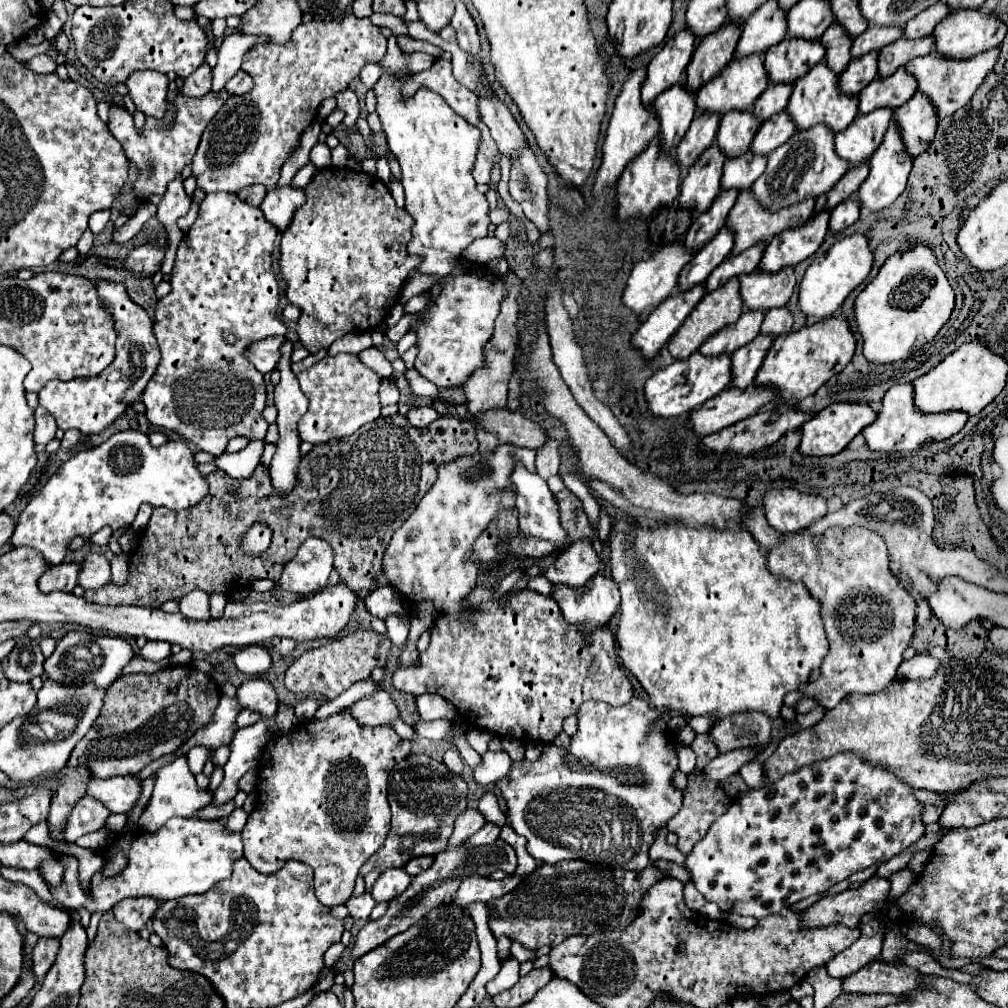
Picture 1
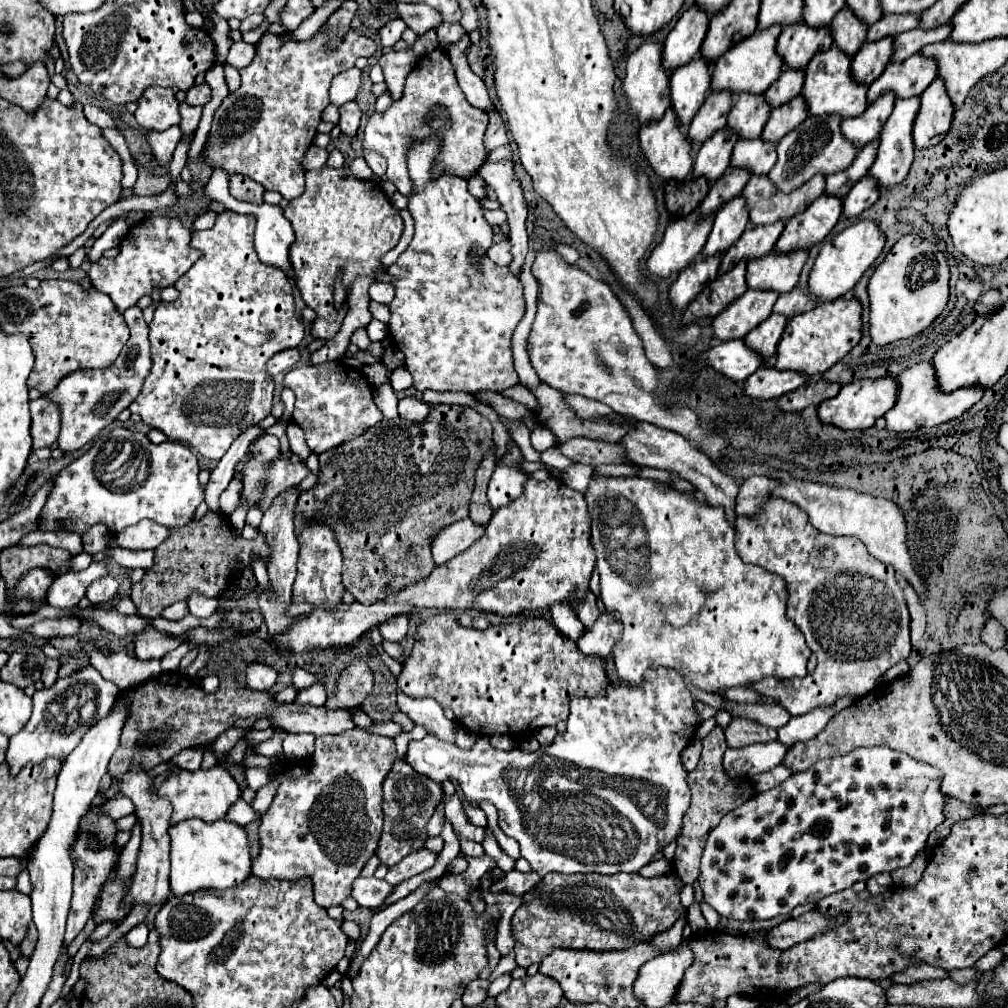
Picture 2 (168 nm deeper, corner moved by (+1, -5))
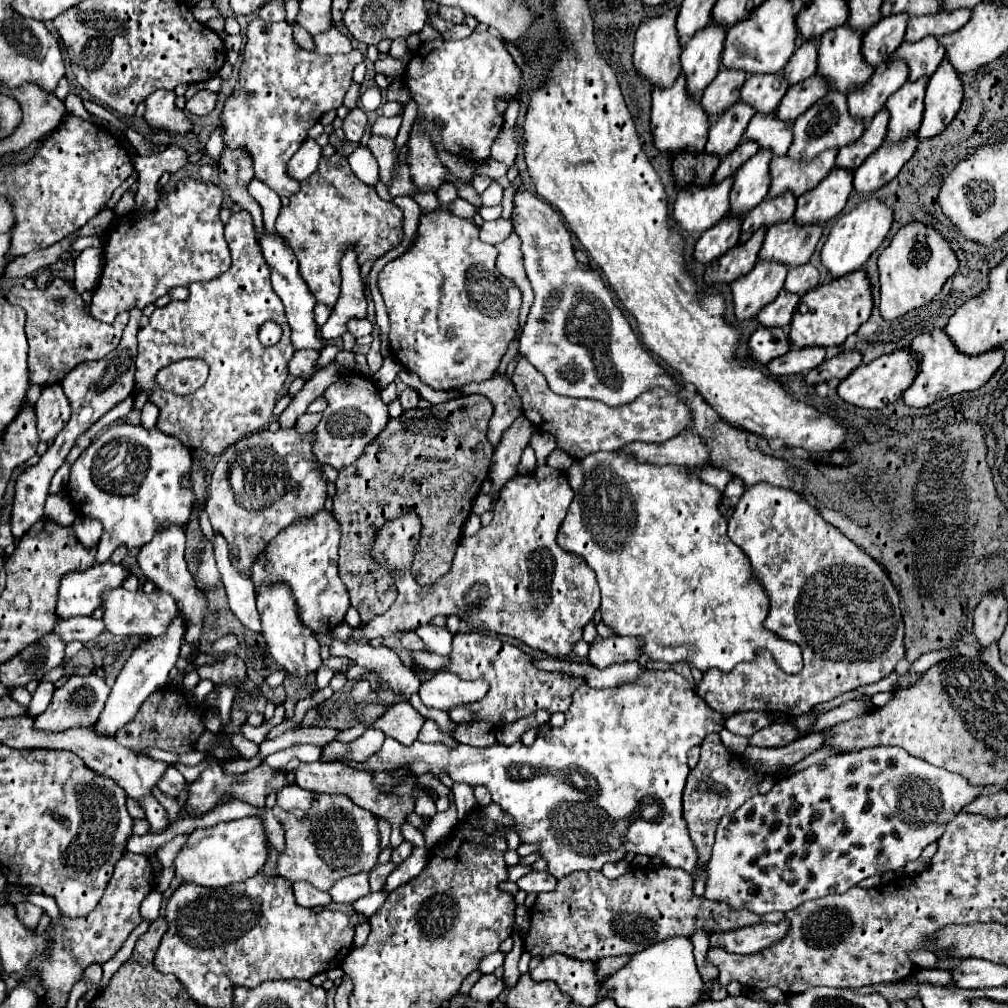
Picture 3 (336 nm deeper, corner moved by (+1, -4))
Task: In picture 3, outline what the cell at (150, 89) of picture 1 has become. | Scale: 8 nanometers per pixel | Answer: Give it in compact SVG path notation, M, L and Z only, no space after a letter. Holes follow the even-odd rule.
M155 91L151 97L147 97L145 105L145 119L153 129L165 129L179 135L185 135L193 129L193 123L187 119L187 115L175 107L173 91Z

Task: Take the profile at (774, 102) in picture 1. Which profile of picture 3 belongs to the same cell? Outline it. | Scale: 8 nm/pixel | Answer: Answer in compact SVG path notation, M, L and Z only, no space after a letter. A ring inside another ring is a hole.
M803 41L785 65L783 75L791 85L795 85L797 81L815 75L815 71L815 41Z

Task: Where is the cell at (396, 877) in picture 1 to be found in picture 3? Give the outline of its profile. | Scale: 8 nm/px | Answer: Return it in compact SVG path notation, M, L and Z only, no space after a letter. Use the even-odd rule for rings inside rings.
M359 873L359 875L351 875L351 877L343 877L341 881L337 881L331 889L331 901L333 903L353 903L363 895L369 895L369 881L367 881L367 873Z

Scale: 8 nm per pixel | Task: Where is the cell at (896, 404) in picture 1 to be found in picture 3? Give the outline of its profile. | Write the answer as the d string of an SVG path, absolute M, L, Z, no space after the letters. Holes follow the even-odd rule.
M931 329L931 331L919 333L913 339L911 349L919 355L919 373L915 381L911 383L911 387L903 393L905 403L911 407L927 407L941 397L949 397L955 393L983 387L991 379L991 375L999 369L999 365L1003 363L1003 355L1005 355L1003 347L997 347L997 349L991 349L979 355L961 353L945 329Z

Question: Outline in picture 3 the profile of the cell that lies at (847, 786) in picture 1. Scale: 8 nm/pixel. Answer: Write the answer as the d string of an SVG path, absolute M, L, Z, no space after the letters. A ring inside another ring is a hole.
M871 747L871 749L861 749L861 751L849 751L849 753L841 753L841 755L833 755L821 763L815 763L803 771L797 771L793 775L787 775L785 779L781 779L779 783L773 785L773 789L765 795L755 795L751 799L747 799L735 813L723 817L723 821L719 821L719 829L715 835L715 845L713 845L713 855L707 863L707 889L705 889L705 897L711 901L723 901L727 905L731 905L733 909L749 909L753 913L769 913L769 911L791 911L795 907L799 907L805 901L811 899L819 899L831 893L845 893L847 889L855 887L859 881L873 877L873 875L881 875L887 871L897 871L901 867L905 867L905 863L919 859L921 851L937 841L943 833L945 833L945 825L947 821L951 821L965 805L969 805L971 801L975 801L981 793L985 791L983 785L971 785L967 779L963 779L957 773L951 773L947 769L941 767L933 767L917 757L911 757L905 749L899 747ZM909 785L909 799L905 799L905 815L899 811L899 793L905 791Z

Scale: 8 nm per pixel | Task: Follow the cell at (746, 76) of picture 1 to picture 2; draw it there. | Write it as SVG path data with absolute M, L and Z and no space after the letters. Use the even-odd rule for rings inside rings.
M759 30L745 38L743 42L735 44L729 52L725 52L713 68L711 74L711 92L731 92L731 94L741 94L741 92L749 92L749 94L763 94L783 72L783 62L779 62L779 56L775 54L775 42L777 42L779 30L763 30L763 34L759 34Z

